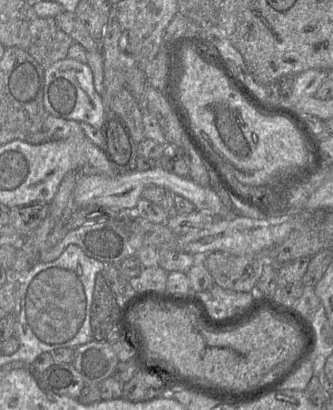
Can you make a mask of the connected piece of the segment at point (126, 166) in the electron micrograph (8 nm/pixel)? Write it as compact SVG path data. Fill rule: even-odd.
M111 108L105 111L100 147L119 174L136 170L137 143L123 119Z

